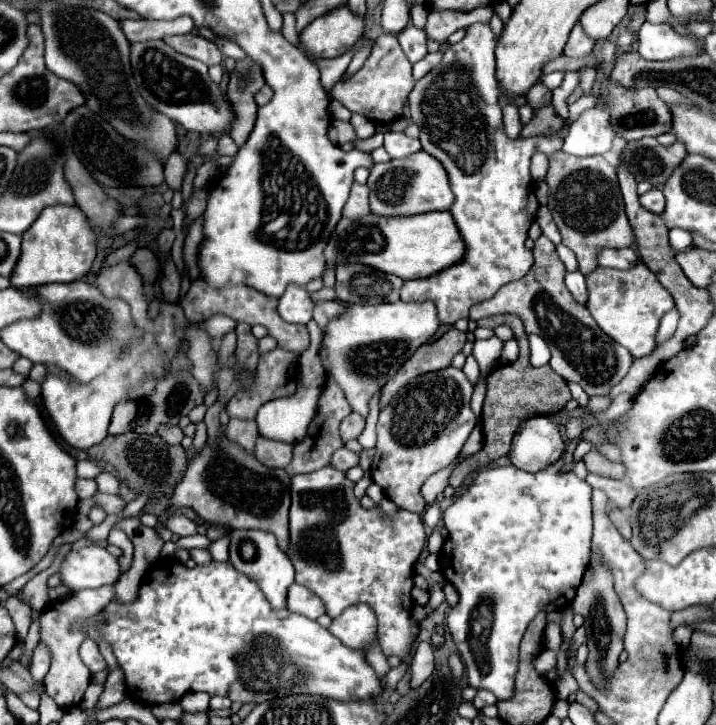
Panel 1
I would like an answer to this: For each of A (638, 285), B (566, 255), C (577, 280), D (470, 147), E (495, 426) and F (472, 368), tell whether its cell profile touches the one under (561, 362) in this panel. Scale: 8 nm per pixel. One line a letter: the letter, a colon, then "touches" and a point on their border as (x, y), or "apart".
A: touches (607, 334)
B: touches (560, 259)
C: touches (571, 293)
D: touches (504, 284)
E: touches (505, 313)
F: apart

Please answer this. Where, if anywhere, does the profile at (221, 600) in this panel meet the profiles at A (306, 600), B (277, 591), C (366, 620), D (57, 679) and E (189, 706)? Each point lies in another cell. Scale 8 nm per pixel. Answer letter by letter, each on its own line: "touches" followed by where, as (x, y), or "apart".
A: touches (300, 614)
B: touches (257, 586)
C: touches (343, 642)
D: touches (94, 616)
E: touches (195, 691)

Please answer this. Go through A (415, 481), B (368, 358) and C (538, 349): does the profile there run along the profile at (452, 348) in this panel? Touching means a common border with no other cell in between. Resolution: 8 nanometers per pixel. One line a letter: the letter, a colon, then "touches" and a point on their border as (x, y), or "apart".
A: touches (412, 380)
B: touches (402, 364)
C: apart

